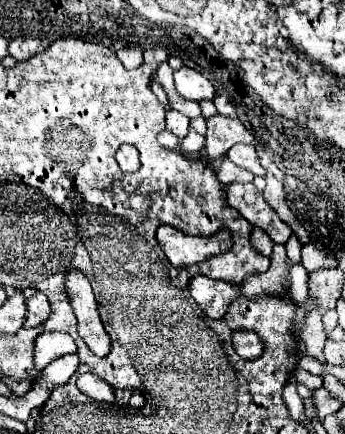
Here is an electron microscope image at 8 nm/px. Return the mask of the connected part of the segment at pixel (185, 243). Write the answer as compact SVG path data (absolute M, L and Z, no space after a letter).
M161 225L157 229L157 241L169 263L179 269L199 265L213 255L229 251L231 247L229 231L219 231L213 237L185 237L171 225Z

